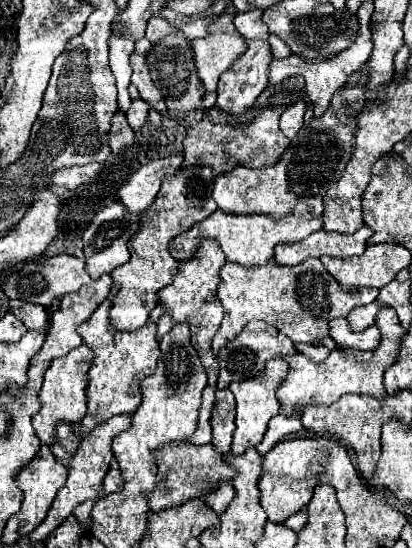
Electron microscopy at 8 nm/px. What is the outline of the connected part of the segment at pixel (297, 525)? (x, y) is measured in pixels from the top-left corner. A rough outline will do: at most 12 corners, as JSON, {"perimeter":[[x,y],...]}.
{"perimeter":[[307,511],[291,515],[283,525],[301,531],[307,525]]}

